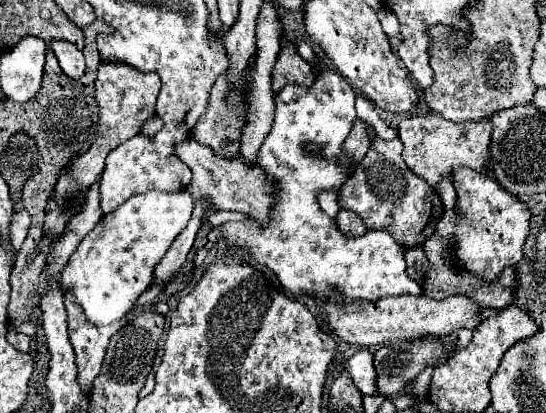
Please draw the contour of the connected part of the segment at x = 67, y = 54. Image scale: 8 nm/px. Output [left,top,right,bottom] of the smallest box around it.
[52,40,84,78]

